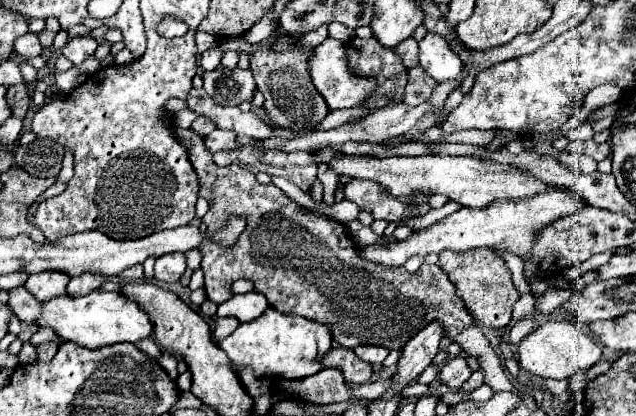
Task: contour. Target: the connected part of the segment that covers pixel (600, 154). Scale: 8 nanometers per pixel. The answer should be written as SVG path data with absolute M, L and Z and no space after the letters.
M587 140L587 142L569 142L569 152L585 152L587 156L591 156L595 162L601 162L605 158L611 156L611 146L605 142L605 144L595 144L593 140Z

